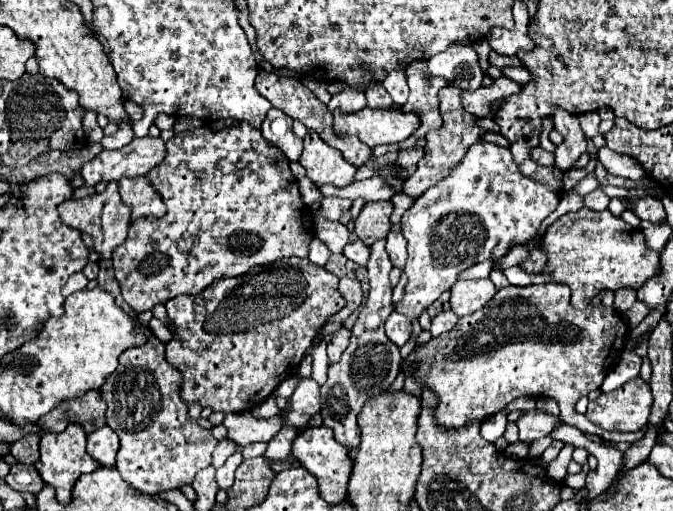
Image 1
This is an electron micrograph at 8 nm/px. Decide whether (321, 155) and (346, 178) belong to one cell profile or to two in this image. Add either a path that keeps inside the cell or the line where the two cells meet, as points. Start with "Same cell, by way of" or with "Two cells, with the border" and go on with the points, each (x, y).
Same cell, by way of (338, 160)

